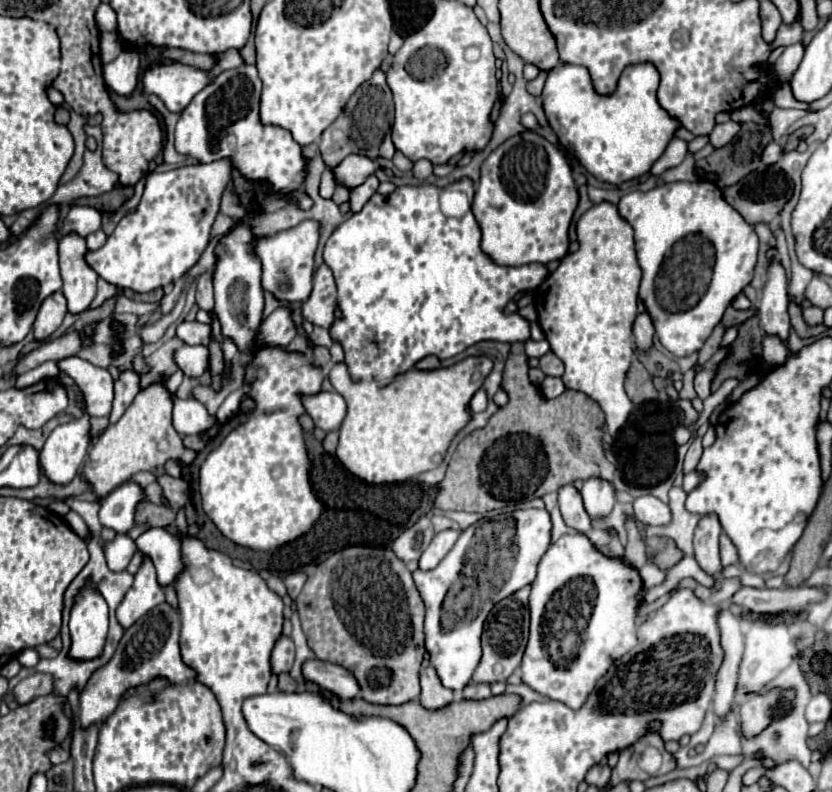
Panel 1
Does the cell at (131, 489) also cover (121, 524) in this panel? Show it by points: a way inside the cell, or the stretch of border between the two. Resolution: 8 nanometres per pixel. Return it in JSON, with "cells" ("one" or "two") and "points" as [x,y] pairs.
{"cells":"one","points":[[128,507]]}

